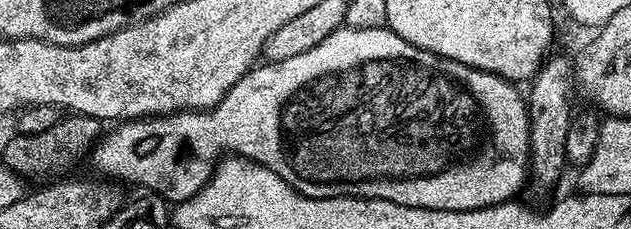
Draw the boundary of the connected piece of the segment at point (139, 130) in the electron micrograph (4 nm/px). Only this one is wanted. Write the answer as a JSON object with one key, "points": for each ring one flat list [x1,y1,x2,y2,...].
{"points":[[341,26,331,32,314,50,306,50,306,54,297,54,295,58,286,58,275,62,264,62,253,67,252,71,238,81,211,110,189,110,174,112,167,116,153,116,129,120,121,123,112,133,105,135,90,153,90,161,101,172,101,177,109,181,121,180,124,184,137,184,149,193,163,196,165,201,179,202,188,200,198,190,206,186,212,177,216,165,225,159,227,152,241,152,245,161,260,164,264,168,274,170,295,192,309,196,315,200,338,198,339,196,361,196,364,200,385,200,398,202,411,208,433,208,434,210,454,210,465,212,475,208,485,208,491,204,502,204,513,199,512,196,529,175,528,143,528,105,517,85,504,80,493,72,483,72,477,68,466,66,457,60,428,52,425,48,406,42,397,32,385,26,382,28,350,28]]}

